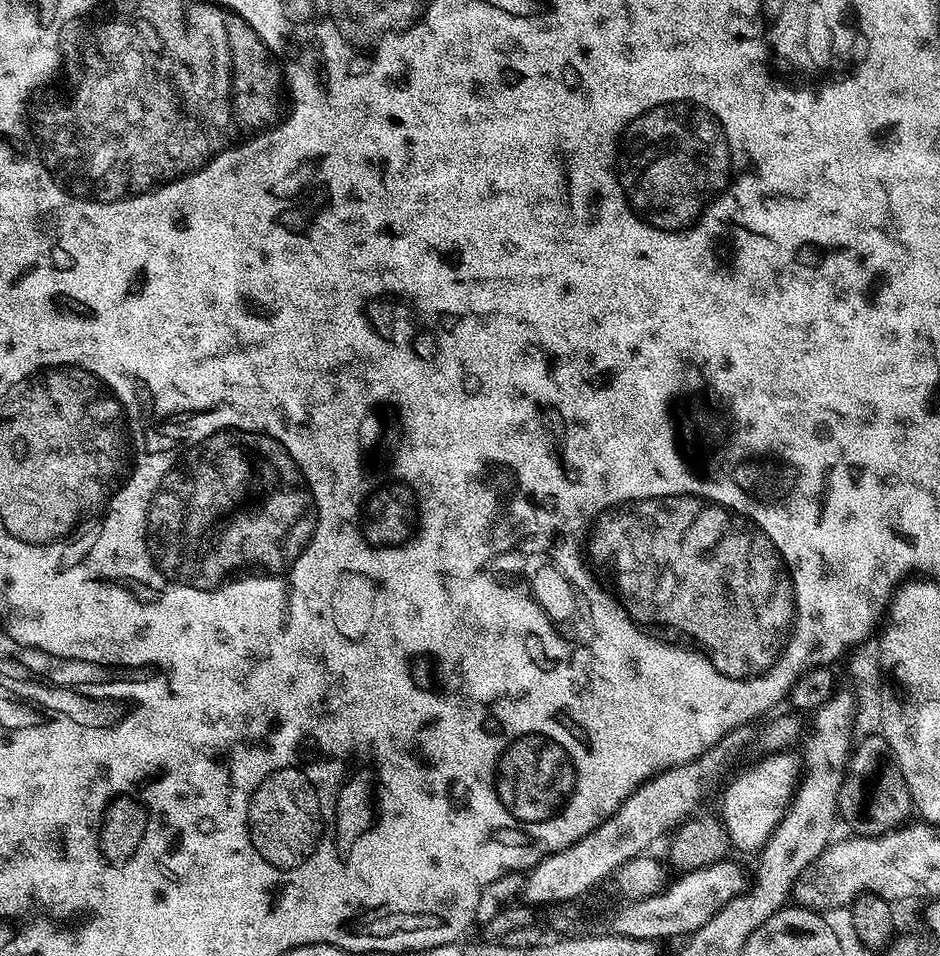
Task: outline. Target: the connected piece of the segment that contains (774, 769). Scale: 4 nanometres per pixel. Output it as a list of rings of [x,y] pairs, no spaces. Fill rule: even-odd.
[[[795,751],[773,752],[760,759],[764,760],[738,773],[724,792],[722,823],[724,831],[728,833],[728,843],[735,851],[737,848],[740,852],[759,853],[783,822],[796,789],[800,786],[802,760]]]

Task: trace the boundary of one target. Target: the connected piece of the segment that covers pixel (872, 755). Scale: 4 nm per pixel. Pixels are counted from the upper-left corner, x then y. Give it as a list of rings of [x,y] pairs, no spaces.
[[[875,735],[866,737],[853,747],[836,803],[839,815],[852,823],[851,831],[862,836],[880,836],[907,825],[908,815],[914,812],[906,778],[902,778],[902,770],[896,765],[890,746],[883,735]]]

